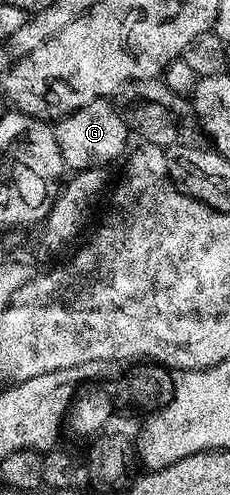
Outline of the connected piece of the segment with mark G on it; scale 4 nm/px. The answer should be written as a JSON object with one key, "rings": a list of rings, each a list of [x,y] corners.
{"rings":[[[110,99],[93,101],[72,111],[67,117],[57,118],[53,131],[56,135],[56,147],[60,147],[63,166],[70,171],[109,166],[109,161],[116,160],[118,156],[121,158],[127,152],[126,140],[132,137],[132,130],[119,106]]]}

